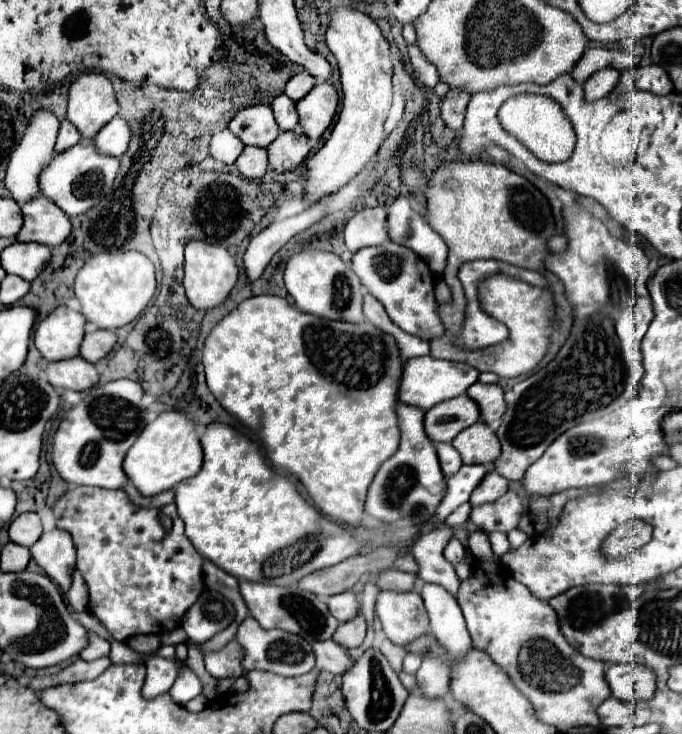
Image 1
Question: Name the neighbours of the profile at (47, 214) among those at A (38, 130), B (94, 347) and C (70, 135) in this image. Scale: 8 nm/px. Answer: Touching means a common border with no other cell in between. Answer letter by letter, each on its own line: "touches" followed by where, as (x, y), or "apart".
A: touches (30, 199)
B: apart
C: apart

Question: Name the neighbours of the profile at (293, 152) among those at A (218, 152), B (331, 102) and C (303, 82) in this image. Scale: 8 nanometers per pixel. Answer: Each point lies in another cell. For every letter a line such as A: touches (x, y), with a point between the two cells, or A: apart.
A: apart
B: touches (306, 136)
C: apart

